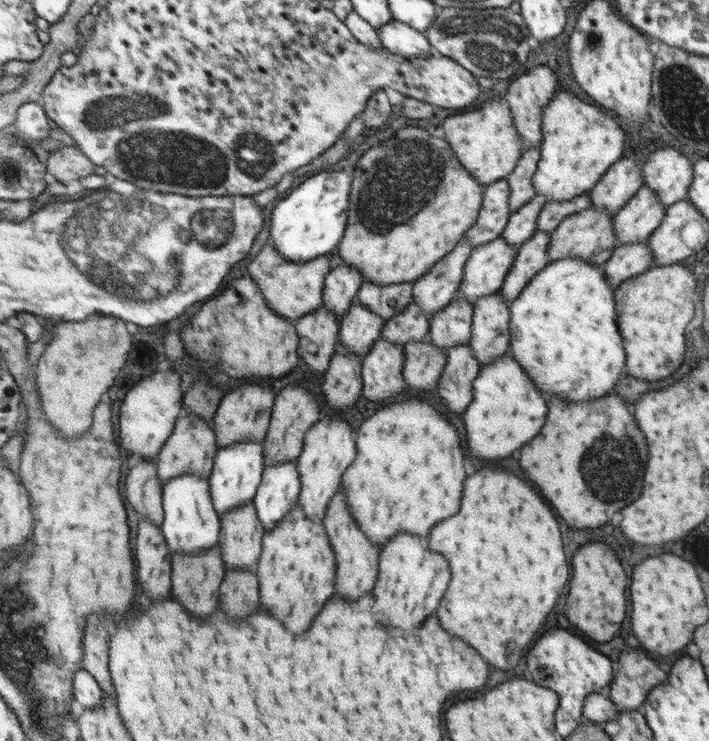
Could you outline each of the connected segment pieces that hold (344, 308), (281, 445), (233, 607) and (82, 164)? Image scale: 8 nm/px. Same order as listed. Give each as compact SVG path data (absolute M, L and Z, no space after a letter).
M350 265L333 268L324 287L324 304L341 318L350 310L350 302L359 294L362 280L363 273Z
M289 384L284 390L277 392L272 410L271 432L265 442L267 466L278 463L288 463L299 458L303 452L307 432L320 418L320 404L316 396L306 386Z
M227 571L222 591L222 606L234 618L248 618L262 608L260 576L256 572Z
M67 146L49 152L48 171L62 183L78 180L96 174L98 165L81 149L80 146Z

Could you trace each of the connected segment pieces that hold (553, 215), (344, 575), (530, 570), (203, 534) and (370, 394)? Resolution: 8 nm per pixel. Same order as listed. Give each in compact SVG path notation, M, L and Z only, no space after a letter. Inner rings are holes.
M589 192L576 196L569 201L548 201L538 215L537 230L550 233L561 223L564 217L580 212L580 210L586 210L590 204Z
M340 491L332 498L328 512L324 518L323 525L327 529L327 535L332 540L332 548L336 548L336 556L340 556L340 576L336 576L336 592L342 598L356 600L360 594L368 592L376 584L376 574L378 574L378 560L380 548L372 544L373 542L364 534L352 514L348 512L347 496L344 491Z
M486 466L466 478L460 516L444 520L426 542L434 552L448 556L452 572L456 572L456 576L452 576L452 588L448 588L448 600L444 600L440 612L436 612L440 624L466 644L472 644L472 648L476 648L492 666L502 670L514 668L510 654L514 654L518 662L522 652L530 648L542 622L570 580L570 568L560 540L560 526L550 506L544 504L542 496L528 482L510 470Z
M184 474L182 478L172 479L165 485L164 500L166 518L162 527L174 556L178 553L203 555L204 551L211 551L220 545L223 517L215 505L211 479L196 474Z
M380 338L363 358L361 394L372 402L378 402L404 391L407 388L403 377L405 365L403 346Z

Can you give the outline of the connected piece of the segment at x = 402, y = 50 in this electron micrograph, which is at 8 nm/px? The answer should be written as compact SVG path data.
M392 19L377 30L379 39L390 52L412 58L428 58L435 51L425 33Z

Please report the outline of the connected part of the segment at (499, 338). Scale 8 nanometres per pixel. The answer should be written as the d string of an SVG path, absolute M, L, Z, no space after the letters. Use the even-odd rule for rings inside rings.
M500 292L486 295L474 304L474 326L471 327L471 349L481 365L510 350L511 314L509 304Z

